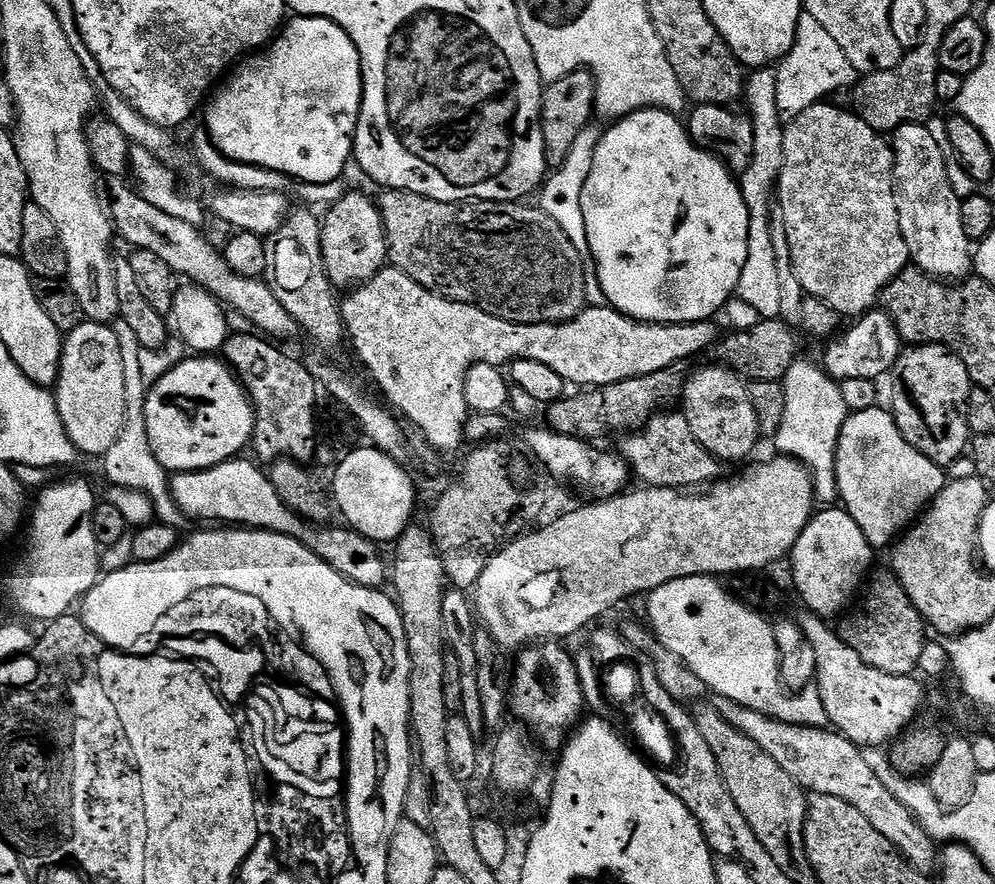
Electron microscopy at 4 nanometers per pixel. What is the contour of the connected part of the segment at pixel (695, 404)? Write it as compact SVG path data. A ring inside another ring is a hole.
M727 366L719 367L700 368L685 379L682 411L690 430L694 430L694 438L710 455L721 462L744 460L762 440L758 414L754 414L754 402L750 402L744 377Z

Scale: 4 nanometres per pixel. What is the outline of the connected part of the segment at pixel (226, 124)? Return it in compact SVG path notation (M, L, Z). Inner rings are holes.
M293 15L267 51L249 55L223 84L224 89L211 97L212 105L211 100L207 105L206 124L207 134L221 154L238 163L281 172L296 182L334 182L345 175L344 167L354 156L364 83L360 55L342 26L321 16Z

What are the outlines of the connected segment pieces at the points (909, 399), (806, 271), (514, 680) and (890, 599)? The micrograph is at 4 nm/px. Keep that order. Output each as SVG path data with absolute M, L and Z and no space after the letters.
M943 344L905 347L896 359L891 380L890 411L902 438L935 464L947 466L961 459L970 448L966 406L974 385L966 366L955 352Z
M821 102L810 106L804 113L793 118L784 130L784 165L778 181L778 205L782 208L786 220L786 237L789 239L790 258L793 260L794 274L801 283L802 290L814 298L818 298L826 306L830 306L841 317L859 318L865 312L875 309L881 299L883 290L896 275L909 267L910 259L902 229L899 226L898 206L895 205L895 186L893 172L895 158L891 143L881 133L875 132L855 111L847 107L835 108L831 102Z
M537 642L523 649L517 655L520 657L514 660L514 671L510 676L511 715L545 749L563 749L570 733L581 723L586 712L580 671L576 669L573 653L568 653L562 645L560 642Z
M885 570L874 576L867 581L864 601L863 596L859 601L860 609L853 614L852 620L839 625L838 631L851 648L858 650L858 658L874 666L874 670L895 676L911 676L918 669L926 641L924 618L891 571Z

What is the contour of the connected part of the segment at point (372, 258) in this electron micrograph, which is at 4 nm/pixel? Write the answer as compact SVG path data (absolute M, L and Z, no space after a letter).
M349 190L327 212L328 217L322 220L322 258L330 283L344 290L374 279L389 263L388 235L377 201L373 197L371 200L360 192Z

